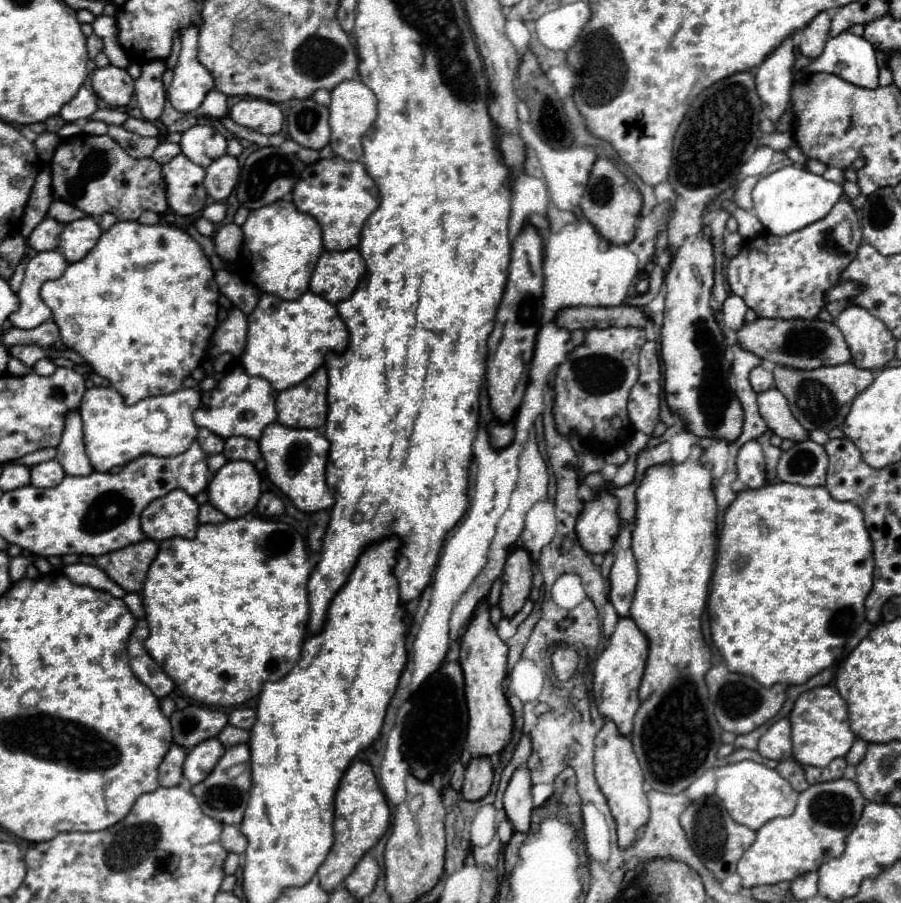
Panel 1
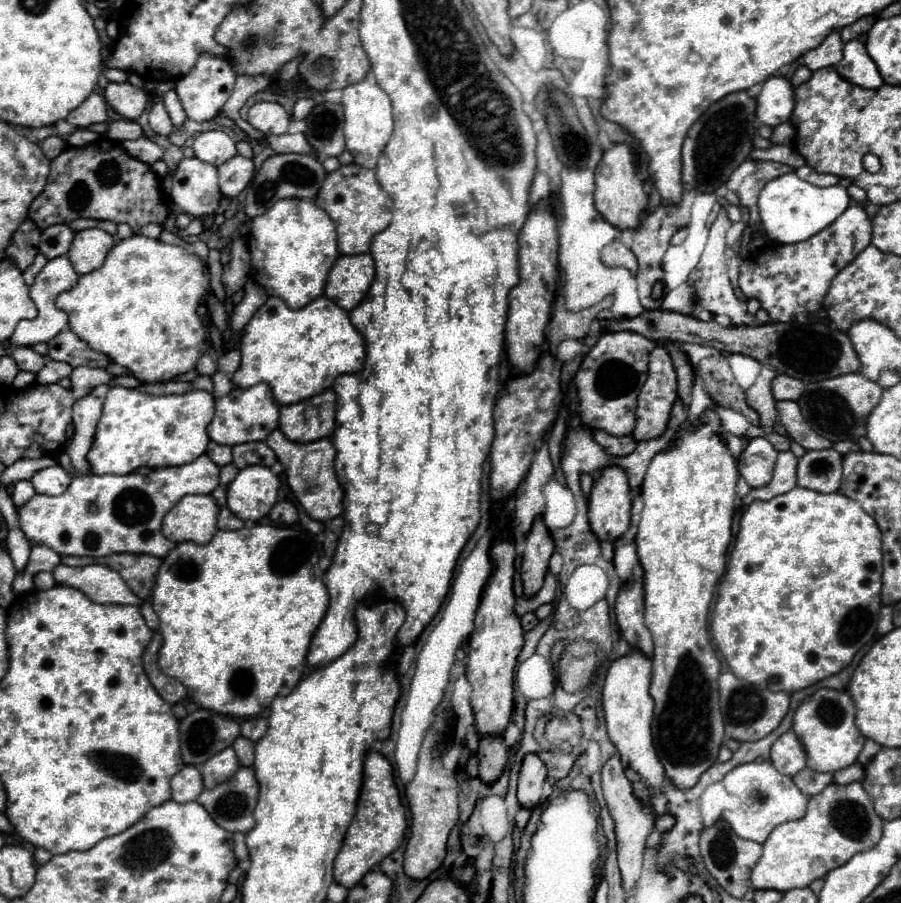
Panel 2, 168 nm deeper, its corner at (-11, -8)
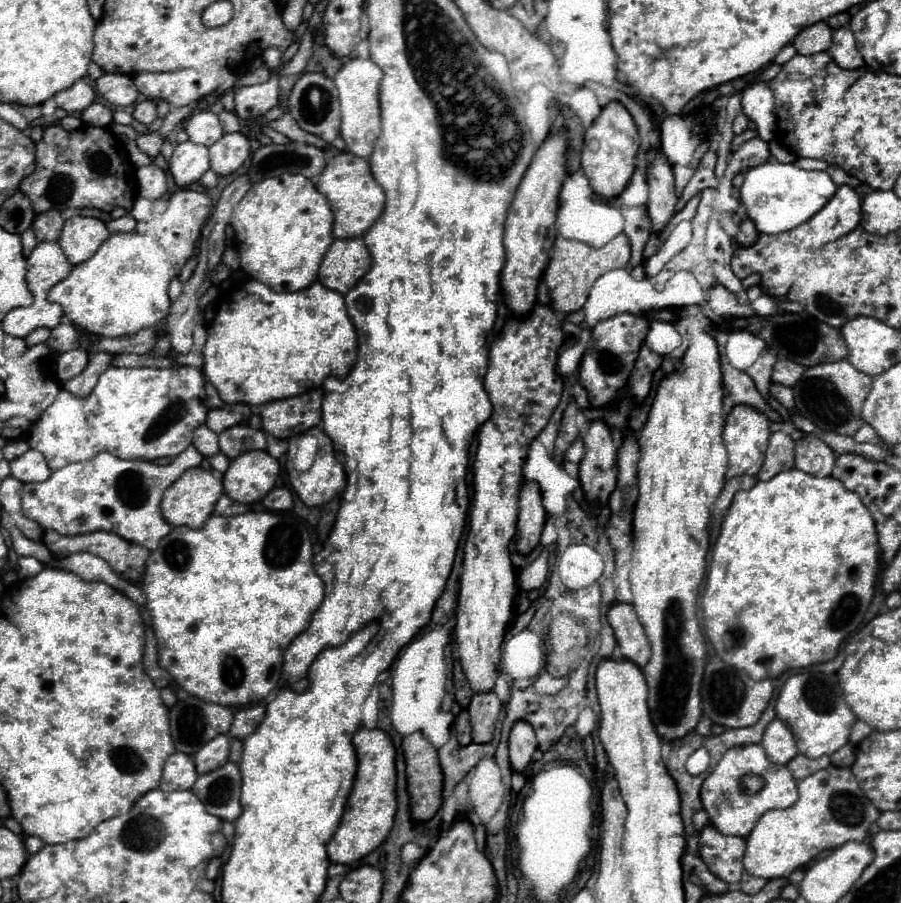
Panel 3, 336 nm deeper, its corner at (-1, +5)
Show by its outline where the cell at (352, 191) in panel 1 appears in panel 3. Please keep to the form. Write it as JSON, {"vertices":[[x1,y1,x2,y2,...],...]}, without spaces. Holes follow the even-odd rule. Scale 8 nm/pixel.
{"vertices":[[338,154,328,160,326,170,316,178,318,190,328,198,334,212,334,238,362,236,384,210,384,190,372,178,368,160,354,154]]}

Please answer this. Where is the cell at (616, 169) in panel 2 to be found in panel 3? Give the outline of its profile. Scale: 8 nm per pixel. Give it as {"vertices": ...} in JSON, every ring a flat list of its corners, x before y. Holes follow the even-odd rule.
{"vertices":[[620,102,606,104,600,116,586,130,584,148,582,148,582,170,588,176,590,186,598,196,614,198,622,194,622,190,626,188,634,172,634,158,636,158,638,146,640,146,638,128,630,112]]}

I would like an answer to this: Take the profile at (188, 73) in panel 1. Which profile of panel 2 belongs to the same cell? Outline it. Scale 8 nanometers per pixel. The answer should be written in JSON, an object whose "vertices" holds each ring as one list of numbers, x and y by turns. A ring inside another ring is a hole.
{"vertices":[[202,53,200,59,196,61,194,69,176,81,176,93,178,93,178,99,180,99,186,115,192,121,208,121,220,113,222,105,232,95,234,81,236,81,236,73,226,59,214,57,210,53]]}

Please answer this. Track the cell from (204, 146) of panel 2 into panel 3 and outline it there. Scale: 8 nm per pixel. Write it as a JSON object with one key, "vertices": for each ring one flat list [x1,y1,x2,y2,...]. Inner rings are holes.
{"vertices":[[198,110,186,122,186,132,194,144,212,146,218,138,222,138,222,124,212,110]]}

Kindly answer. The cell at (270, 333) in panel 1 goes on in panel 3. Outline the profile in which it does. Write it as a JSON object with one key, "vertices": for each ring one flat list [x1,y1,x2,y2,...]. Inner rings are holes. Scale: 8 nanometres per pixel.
{"vertices":[[255,279,231,282,234,294,228,302,219,302,214,320,208,326,208,340,204,344,202,374,218,390,224,404,262,406,272,400,304,394,320,388,326,376,346,378,354,366,358,352,358,336,348,318,344,296,336,290,326,290,320,282,302,292,274,292]]}

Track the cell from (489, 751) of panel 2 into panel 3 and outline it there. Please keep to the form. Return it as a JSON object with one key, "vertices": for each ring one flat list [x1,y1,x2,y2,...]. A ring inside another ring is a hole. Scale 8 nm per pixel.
{"vertices":[[478,692,472,696,468,704,470,712,470,724,472,724,472,740,474,742,490,742,494,722,502,710,502,702,498,696,490,692]]}

